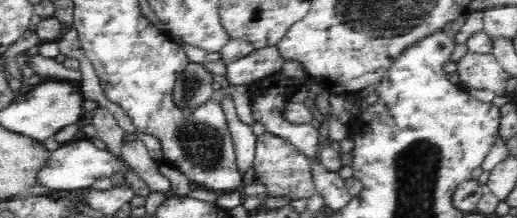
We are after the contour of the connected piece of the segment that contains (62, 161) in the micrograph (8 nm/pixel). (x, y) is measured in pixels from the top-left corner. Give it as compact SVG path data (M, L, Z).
M83 139L63 143L59 148L49 151L45 162L36 170L34 184L45 190L68 190L90 188L99 177L111 176L113 172L122 172L122 164L117 162L107 149L98 149L91 140Z

